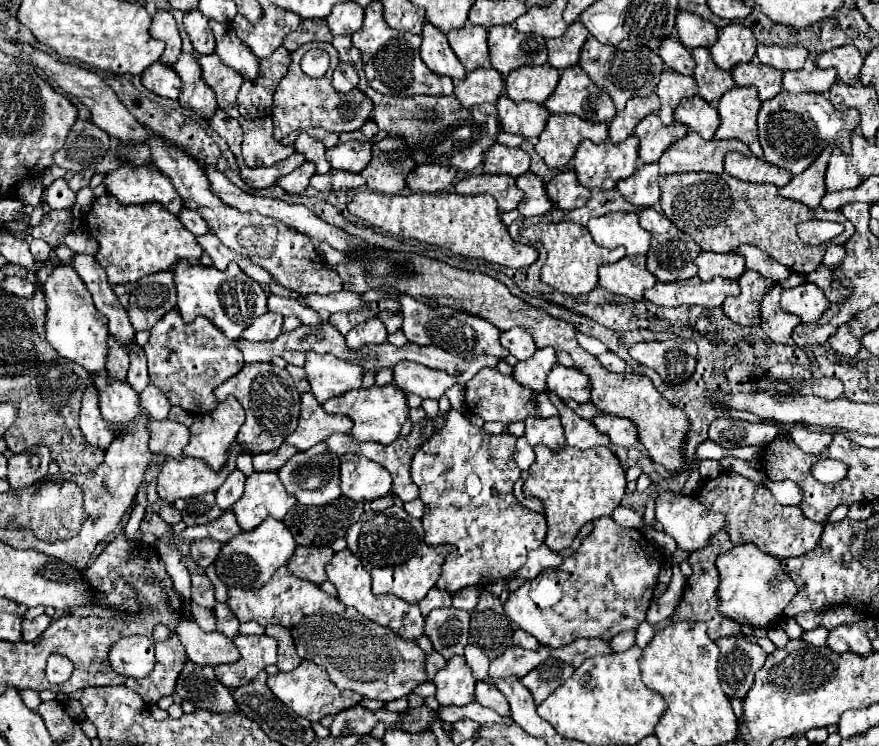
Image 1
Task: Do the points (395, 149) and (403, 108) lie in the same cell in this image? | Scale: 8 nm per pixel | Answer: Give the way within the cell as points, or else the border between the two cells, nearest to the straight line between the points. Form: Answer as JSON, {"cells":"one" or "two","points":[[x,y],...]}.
{"cells":"two","points":[[388,136],[393,138],[399,137],[400,139],[403,139],[405,141],[405,144],[408,146],[412,161],[414,161],[415,163],[415,166]]}

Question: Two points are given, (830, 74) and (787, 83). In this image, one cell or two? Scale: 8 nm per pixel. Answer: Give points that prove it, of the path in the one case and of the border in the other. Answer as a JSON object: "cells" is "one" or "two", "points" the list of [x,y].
{"cells":"one","points":[[788,83]]}

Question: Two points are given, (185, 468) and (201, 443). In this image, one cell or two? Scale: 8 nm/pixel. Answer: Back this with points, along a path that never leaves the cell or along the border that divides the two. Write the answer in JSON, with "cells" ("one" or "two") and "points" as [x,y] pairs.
{"cells":"two","points":[[185,456],[204,460],[211,470],[220,471],[227,463],[227,454],[232,443],[236,442]]}

